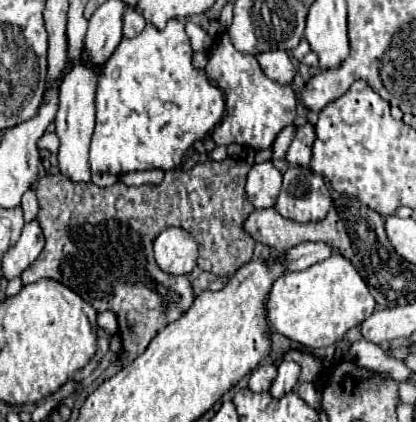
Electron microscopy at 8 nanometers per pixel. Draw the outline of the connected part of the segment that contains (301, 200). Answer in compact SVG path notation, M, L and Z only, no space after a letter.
M291 165L283 173L283 187L275 201L275 211L297 223L323 221L331 207L331 193L325 179L309 167Z

